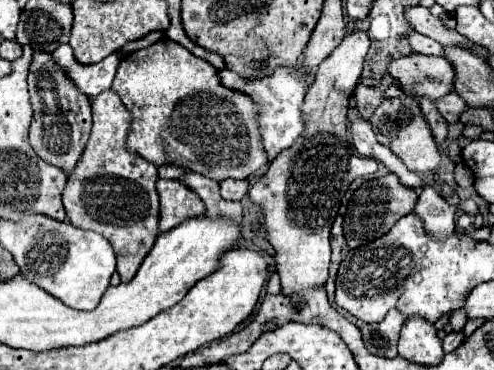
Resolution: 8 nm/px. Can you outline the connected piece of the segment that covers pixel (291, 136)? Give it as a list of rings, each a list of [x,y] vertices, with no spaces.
[[[302,65],[294,67],[276,67],[272,77],[264,79],[244,79],[238,77],[232,69],[222,69],[220,71],[222,85],[228,89],[236,89],[242,93],[248,93],[256,103],[260,103],[260,133],[264,141],[264,149],[268,151],[268,159],[272,161],[282,149],[290,147],[296,143],[300,133],[304,131],[304,117],[302,117],[302,105],[304,97],[308,93],[308,87],[312,85],[312,73],[306,71]]]

